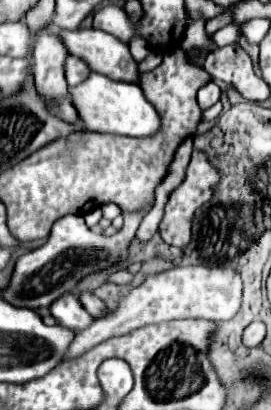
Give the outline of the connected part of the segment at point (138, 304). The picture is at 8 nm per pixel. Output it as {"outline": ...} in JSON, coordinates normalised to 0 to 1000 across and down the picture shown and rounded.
{"outline":[[[834,644],[812,649],[657,649],[583,668],[531,673],[524,693],[487,702],[487,712],[443,737],[421,761],[354,776],[325,800],[280,815],[244,873],[295,868],[339,844],[399,829],[413,820],[472,815],[517,795],[620,785],[620,780],[790,780],[827,785],[871,771],[893,741],[893,678]]]}

